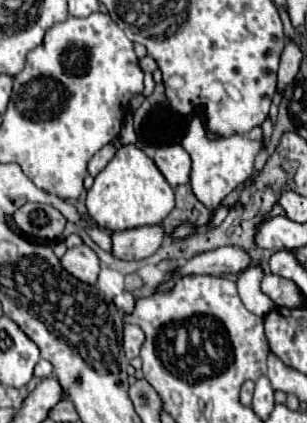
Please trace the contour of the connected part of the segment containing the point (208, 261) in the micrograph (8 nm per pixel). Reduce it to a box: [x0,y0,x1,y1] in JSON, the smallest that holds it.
[177,246,251,276]

